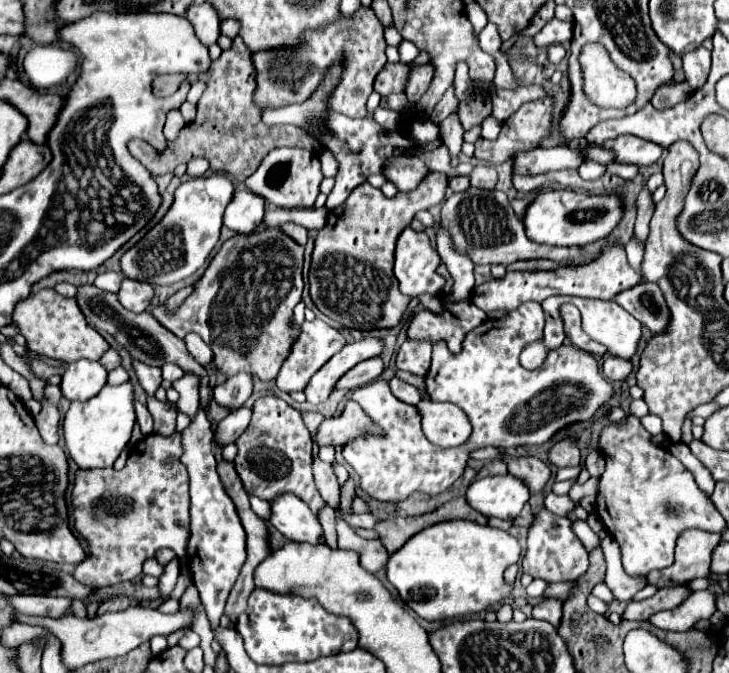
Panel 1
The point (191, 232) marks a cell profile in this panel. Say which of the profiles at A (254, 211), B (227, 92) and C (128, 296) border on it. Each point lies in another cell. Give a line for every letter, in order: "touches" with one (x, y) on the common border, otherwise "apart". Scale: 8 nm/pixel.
A: touches (226, 206)
B: touches (226, 174)
C: touches (138, 281)

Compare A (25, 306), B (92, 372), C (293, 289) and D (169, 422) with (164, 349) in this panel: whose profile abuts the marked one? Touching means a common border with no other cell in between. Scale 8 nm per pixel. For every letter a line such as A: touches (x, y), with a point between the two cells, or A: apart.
A: touches (84, 315)
B: apart
C: touches (166, 326)
D: apart

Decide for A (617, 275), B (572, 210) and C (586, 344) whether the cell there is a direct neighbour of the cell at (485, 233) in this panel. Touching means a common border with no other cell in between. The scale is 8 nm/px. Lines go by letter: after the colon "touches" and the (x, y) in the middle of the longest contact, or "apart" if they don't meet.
A: touches (570, 265)
B: touches (525, 233)
C: apart

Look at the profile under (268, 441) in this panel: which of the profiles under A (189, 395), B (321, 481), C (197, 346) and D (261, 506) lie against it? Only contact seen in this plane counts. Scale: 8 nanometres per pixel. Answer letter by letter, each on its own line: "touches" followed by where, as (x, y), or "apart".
A: apart
B: touches (315, 484)
C: apart
D: touches (259, 496)

